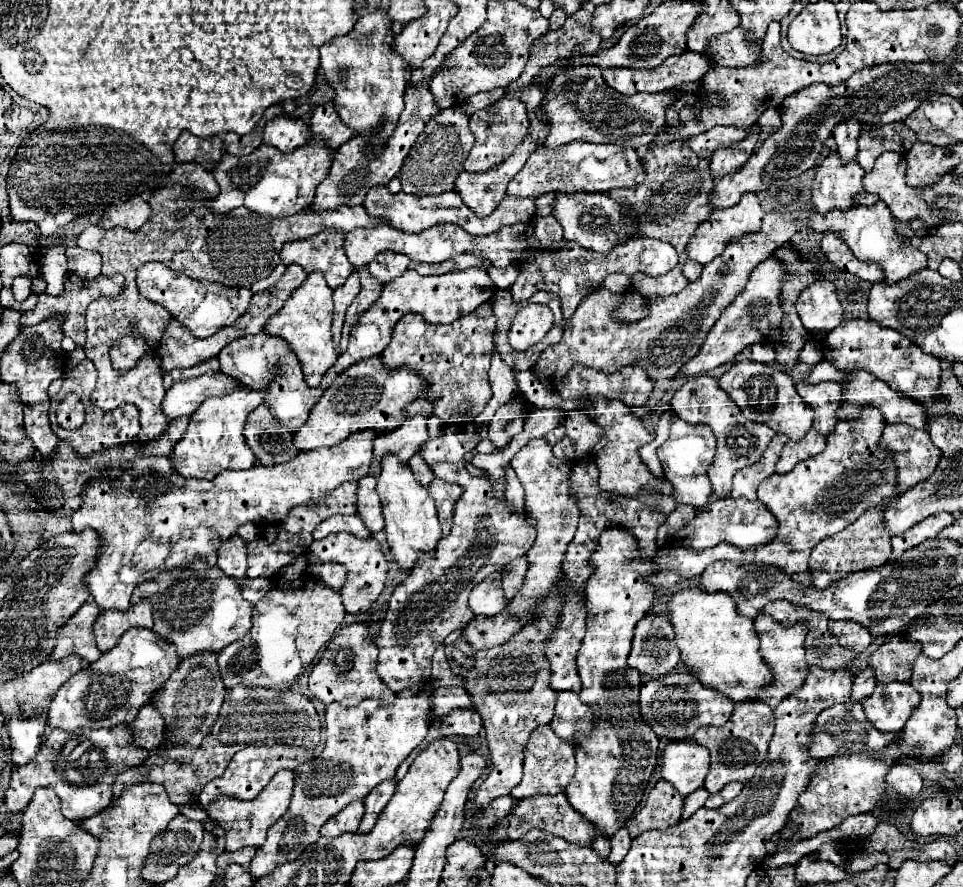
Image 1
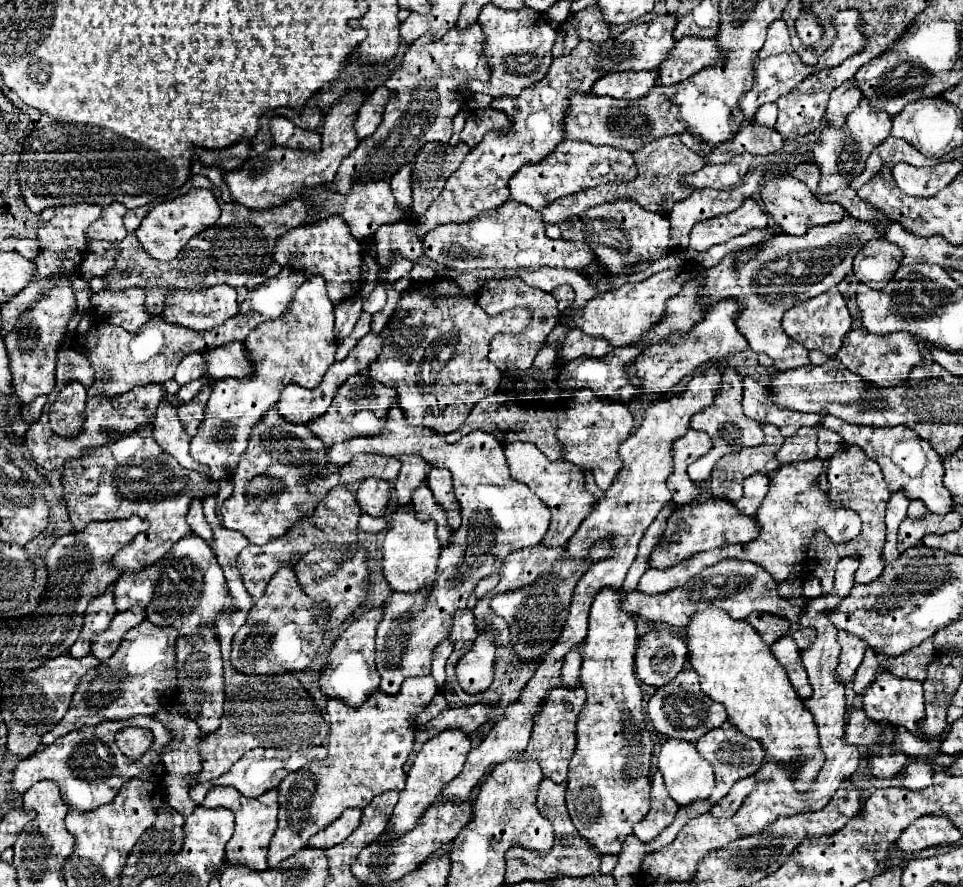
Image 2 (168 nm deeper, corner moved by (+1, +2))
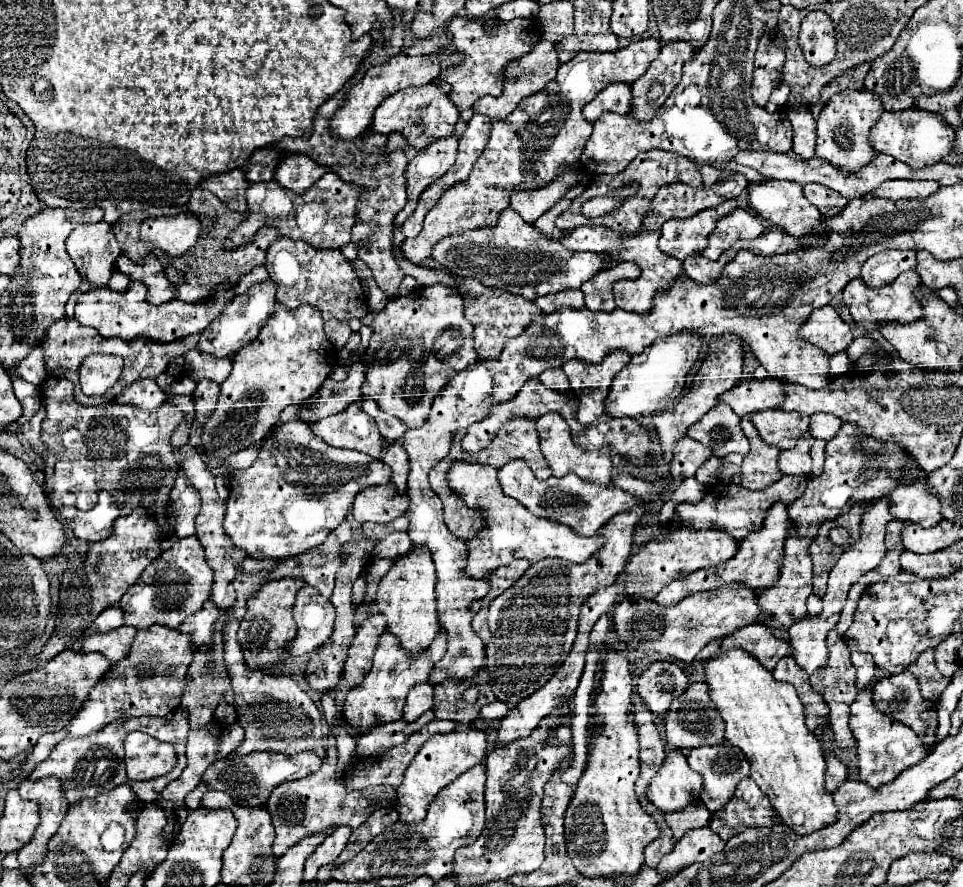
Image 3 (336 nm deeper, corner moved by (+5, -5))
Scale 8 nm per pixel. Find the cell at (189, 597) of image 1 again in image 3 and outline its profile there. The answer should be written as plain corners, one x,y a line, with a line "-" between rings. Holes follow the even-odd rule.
196,536
174,540
174,546
164,550
140,576
140,582
134,584
120,600
124,610
124,622
136,630
150,628
152,624
162,624
168,628
178,628
184,618
198,612
208,600
212,590
212,570
206,566
202,546

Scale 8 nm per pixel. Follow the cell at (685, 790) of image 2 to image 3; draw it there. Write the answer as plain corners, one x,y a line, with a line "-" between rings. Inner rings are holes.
680,750
666,754
664,764
652,778
646,798
662,812
680,810
698,800
702,790
702,776
690,770
686,756

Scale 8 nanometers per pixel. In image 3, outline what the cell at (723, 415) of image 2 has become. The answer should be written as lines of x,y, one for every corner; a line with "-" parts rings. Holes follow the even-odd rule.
716,404
694,426
688,428
688,436
708,446
714,456
720,458
732,452
746,456
750,450
748,438
740,428
740,418
728,404

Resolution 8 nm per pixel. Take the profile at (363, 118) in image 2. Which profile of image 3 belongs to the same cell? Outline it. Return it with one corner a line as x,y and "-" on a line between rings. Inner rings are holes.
426,84
420,88
406,88
392,96
388,96
374,112
372,128
380,134
392,134
398,132
410,142
410,148
424,150
428,144
446,138
454,132
454,126
458,122
458,110
450,110
450,98
448,98
450,86
436,86

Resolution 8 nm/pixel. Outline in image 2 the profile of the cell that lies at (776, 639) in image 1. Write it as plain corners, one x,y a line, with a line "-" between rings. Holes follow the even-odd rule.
786,637
786,639
778,639
778,643
770,645
774,657
778,659
778,663
786,669
788,677
790,677
790,683
794,685
794,691
804,699
804,697
810,697
812,695
812,687
808,683
808,677
806,677
806,669
800,661
800,649
798,645
794,643
794,639

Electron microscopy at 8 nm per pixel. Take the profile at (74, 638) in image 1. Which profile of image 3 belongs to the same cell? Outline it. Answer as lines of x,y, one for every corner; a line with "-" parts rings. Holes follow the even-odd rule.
112,606
112,608
106,608
106,610
94,620
92,630
94,630
94,632
108,632
108,630
114,630
114,628
118,628
118,626
122,626
122,624
124,624
124,612
122,612
120,608

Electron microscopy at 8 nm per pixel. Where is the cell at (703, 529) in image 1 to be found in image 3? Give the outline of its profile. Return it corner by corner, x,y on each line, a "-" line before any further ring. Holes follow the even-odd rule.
686,526
672,528
664,542
650,542
630,556
630,562
624,568
624,594
652,600
672,580
684,578
700,568
718,566
730,560
736,550
738,542
734,542
730,534
722,530
692,530

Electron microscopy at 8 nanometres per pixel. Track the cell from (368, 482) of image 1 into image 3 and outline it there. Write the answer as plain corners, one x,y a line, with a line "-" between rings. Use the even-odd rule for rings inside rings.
390,482
386,485
368,486
366,490
362,490
354,498
352,514
360,524
364,522
386,524
402,516
406,512
406,506
408,506
406,494
398,494
396,486

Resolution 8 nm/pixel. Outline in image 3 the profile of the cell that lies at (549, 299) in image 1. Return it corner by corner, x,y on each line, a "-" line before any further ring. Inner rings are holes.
454,276
454,278
460,294
464,297
464,314
474,326
474,350
478,352
480,360
482,360
482,342
484,344
486,342
502,344
504,340
516,338
518,334
524,332
528,322
542,316
540,308
522,296
506,294
506,290
487,287
476,279
458,278
458,276

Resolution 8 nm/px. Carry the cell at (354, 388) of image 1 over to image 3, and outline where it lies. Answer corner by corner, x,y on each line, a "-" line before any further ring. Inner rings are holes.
352,402
346,410
312,424
312,432
328,446
352,448
374,458
382,458
382,436
374,418
364,414
362,402

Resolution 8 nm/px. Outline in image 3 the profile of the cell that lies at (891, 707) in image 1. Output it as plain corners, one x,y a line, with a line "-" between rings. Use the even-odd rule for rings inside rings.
908,670
882,678
874,684
874,706
888,714
890,718
906,724
908,728
912,728
926,744
934,744
934,736
936,736
936,728
938,728
938,714
936,714
936,704
928,702
922,698
920,694
920,682
914,674
910,674

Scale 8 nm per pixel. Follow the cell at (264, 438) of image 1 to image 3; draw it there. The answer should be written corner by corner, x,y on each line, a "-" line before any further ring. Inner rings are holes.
288,422
276,428
278,430
264,440
258,460
246,470
236,470
228,484
230,498
226,502
228,510
224,518
226,534
236,546
246,550
250,558
256,560
280,560
320,546
326,540
326,534
344,522
360,490
390,482
390,466
386,466
382,460
366,456
358,450
326,446
322,438
312,434
310,424
306,422

